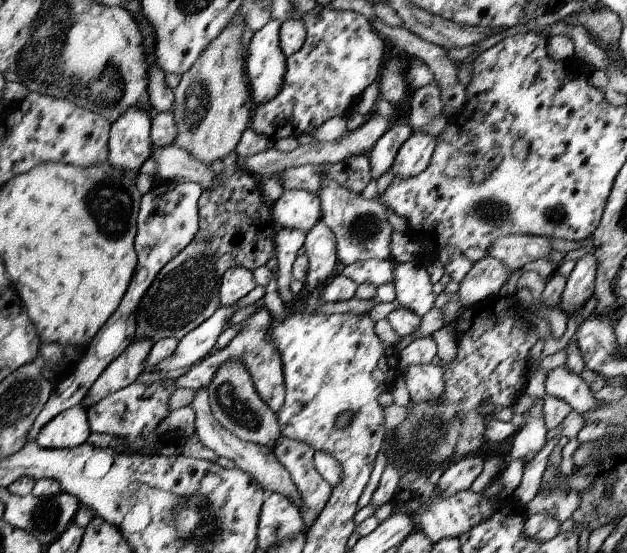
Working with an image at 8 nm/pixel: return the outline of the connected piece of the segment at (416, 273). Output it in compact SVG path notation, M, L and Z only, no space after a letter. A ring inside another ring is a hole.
M413 260L405 264L395 261L396 299L400 305L419 316L427 314L433 308L437 296L431 289L433 284L421 261Z

